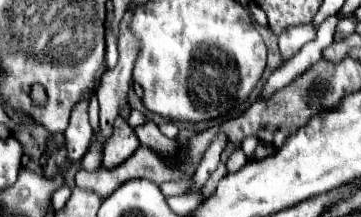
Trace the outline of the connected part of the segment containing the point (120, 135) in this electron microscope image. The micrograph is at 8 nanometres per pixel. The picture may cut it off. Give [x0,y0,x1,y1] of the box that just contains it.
[102,118,140,168]

